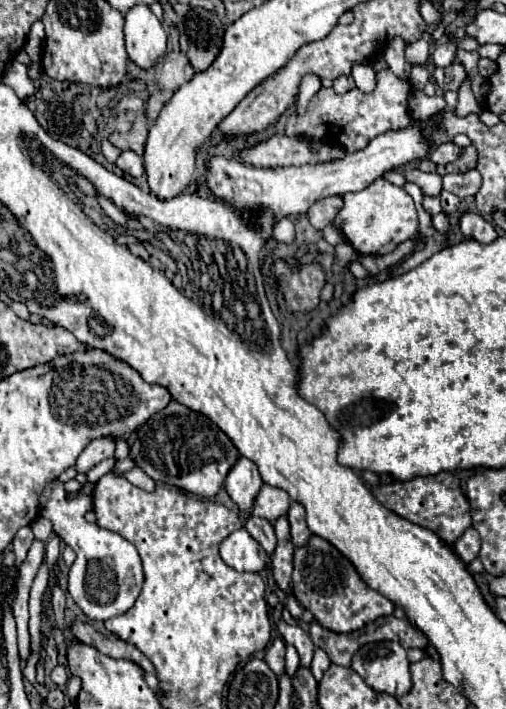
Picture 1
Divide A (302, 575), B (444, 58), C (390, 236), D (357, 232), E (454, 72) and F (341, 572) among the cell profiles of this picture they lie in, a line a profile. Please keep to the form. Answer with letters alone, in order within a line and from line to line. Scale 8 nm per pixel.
A F
B
C D
E

